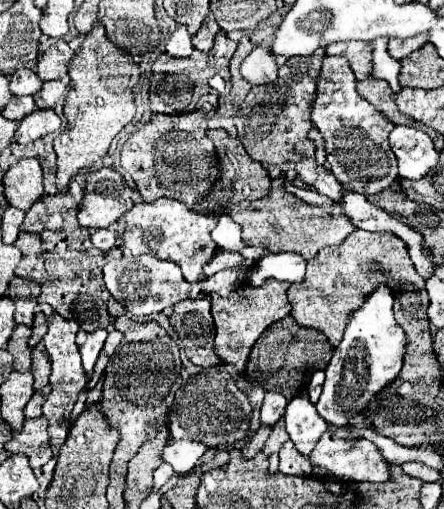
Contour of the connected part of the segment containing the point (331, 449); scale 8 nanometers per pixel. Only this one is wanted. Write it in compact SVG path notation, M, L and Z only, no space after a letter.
M327 430L321 436L321 440L319 440L319 444L313 450L309 460L315 466L327 468L329 472L333 472L337 478L341 478L345 482L365 482L365 480L387 482L391 478L389 468L393 466L389 460L385 460L385 456L379 452L379 448L373 442L369 442L365 438L361 438L361 440L341 440L341 438L335 436L333 430Z

